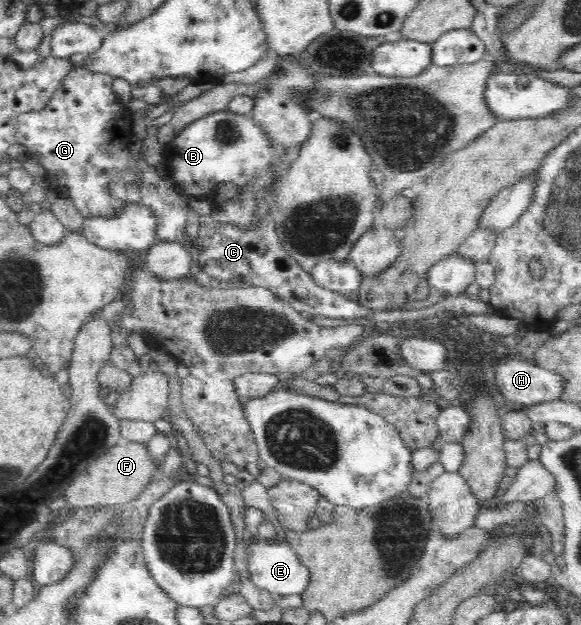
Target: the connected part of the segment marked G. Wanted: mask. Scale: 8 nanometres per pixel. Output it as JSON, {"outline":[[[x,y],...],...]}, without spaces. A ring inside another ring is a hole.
{"outline":[[[74,65],[45,108],[18,116],[17,143],[25,145],[27,155],[44,167],[50,187],[70,198],[84,218],[123,212],[127,204],[109,195],[109,183],[135,184],[141,176],[129,151],[134,137],[132,113],[111,89],[114,78]]]}

